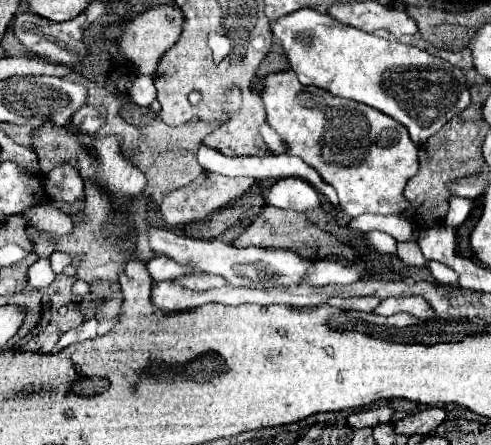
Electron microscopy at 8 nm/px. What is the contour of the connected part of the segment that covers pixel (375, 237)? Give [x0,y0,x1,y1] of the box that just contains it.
[356,231,396,255]

